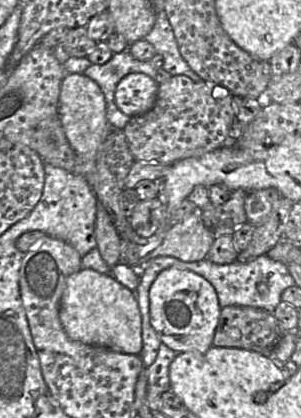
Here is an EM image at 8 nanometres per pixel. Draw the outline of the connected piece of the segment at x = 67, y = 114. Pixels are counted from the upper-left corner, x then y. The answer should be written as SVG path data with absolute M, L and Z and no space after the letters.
M66 73L60 84L58 118L76 156L85 163L95 161L107 124L105 100L99 86L83 74Z

